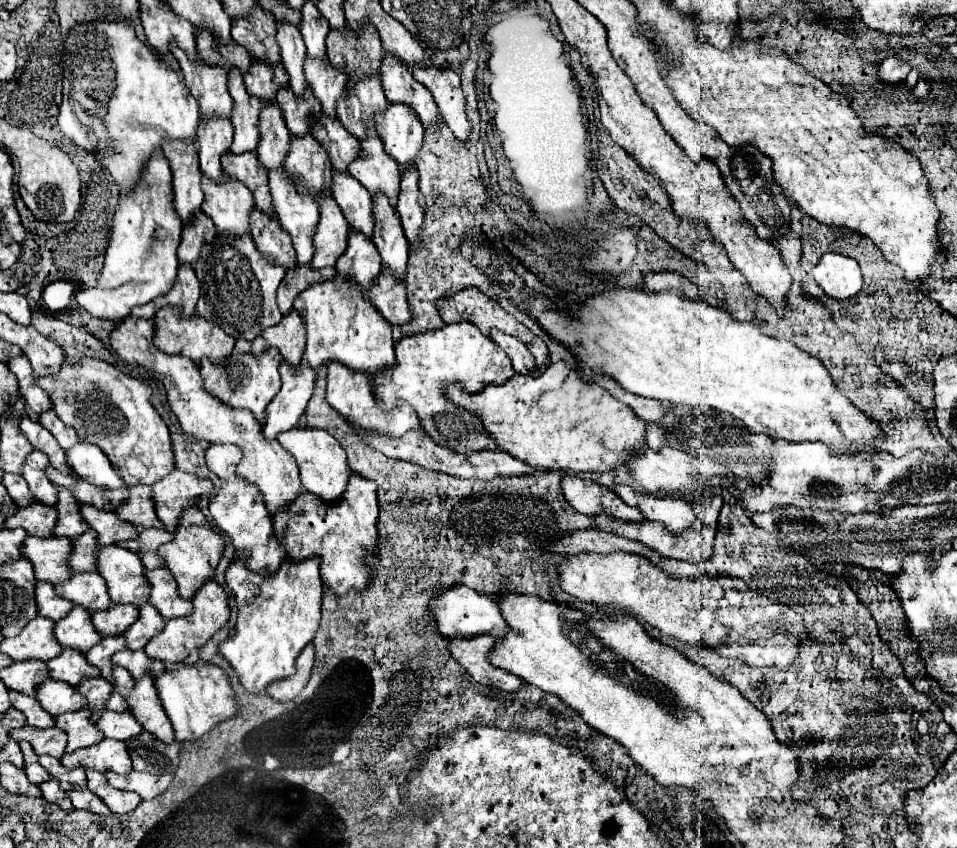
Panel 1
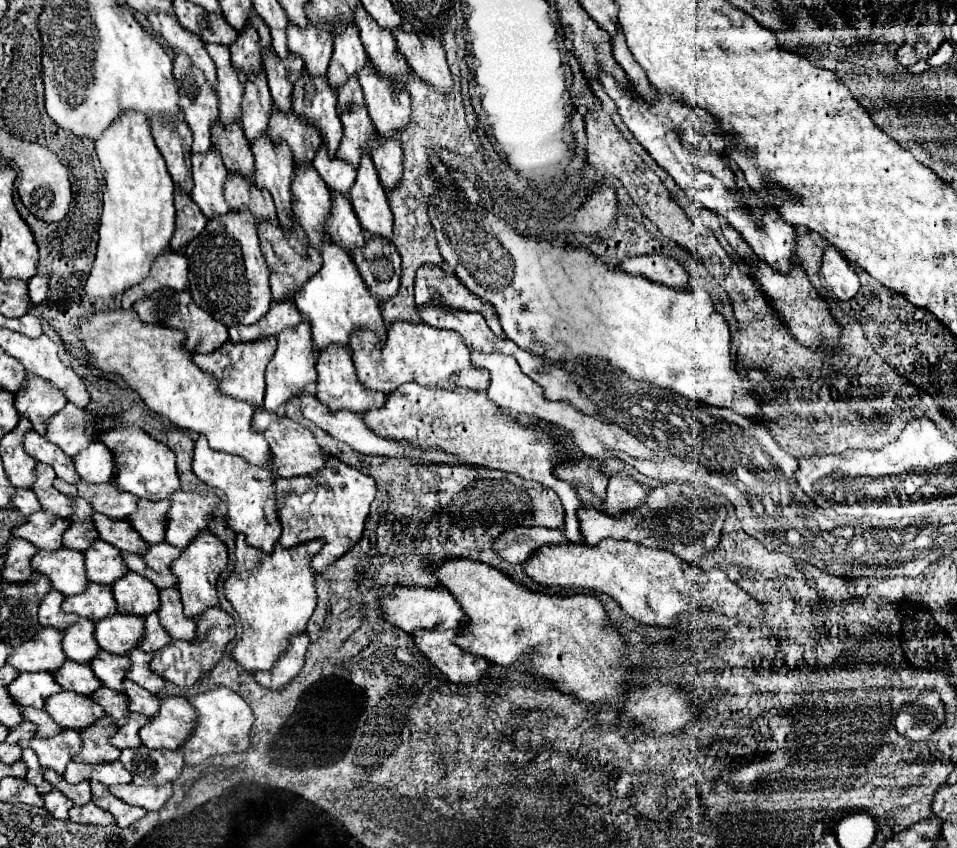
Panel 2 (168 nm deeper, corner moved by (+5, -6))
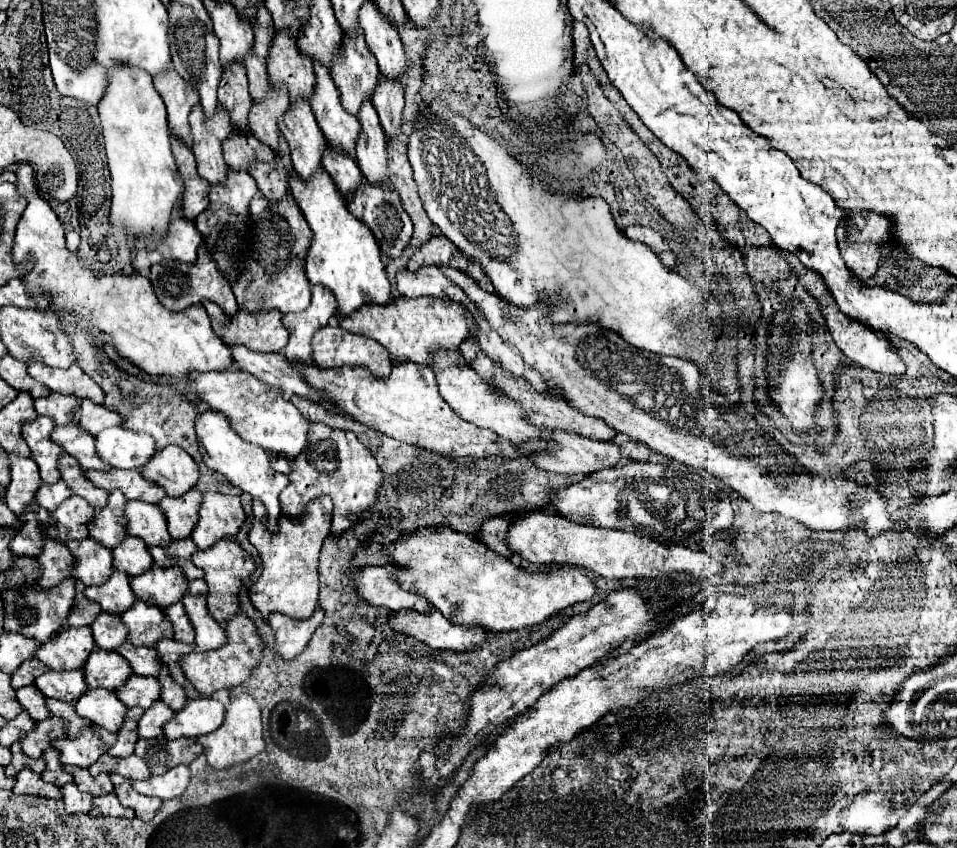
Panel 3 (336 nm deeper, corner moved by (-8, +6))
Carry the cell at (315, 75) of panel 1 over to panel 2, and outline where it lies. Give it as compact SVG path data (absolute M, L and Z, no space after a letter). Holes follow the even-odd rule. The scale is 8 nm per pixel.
M288 24L288 48L304 60L312 78L326 76L332 60L332 34L326 26L306 26L304 30Z

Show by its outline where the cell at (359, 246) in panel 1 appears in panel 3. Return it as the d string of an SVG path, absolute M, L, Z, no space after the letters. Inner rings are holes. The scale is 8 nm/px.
M325 144L325 160L321 160L321 164L345 196L357 190L363 182L363 176L361 176L361 170L357 168L355 158L341 156L341 152L333 152L329 144Z

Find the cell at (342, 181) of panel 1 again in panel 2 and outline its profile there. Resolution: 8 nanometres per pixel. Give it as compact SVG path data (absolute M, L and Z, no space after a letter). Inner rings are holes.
M322 144L312 166L324 178L328 190L350 198L352 182L356 182L356 170L352 170L352 164L346 164L344 160L338 160L338 158L330 158L326 152L326 144Z

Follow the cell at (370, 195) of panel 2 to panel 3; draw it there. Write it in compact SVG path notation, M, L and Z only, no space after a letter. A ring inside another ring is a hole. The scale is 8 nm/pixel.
M369 100L361 104L359 122L361 122L361 136L357 138L355 160L369 184L389 184L385 132Z

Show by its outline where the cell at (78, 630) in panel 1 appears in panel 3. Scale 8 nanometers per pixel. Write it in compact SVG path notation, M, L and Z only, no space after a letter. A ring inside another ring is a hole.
M101 612L91 624L95 644L103 650L117 650L123 642L127 642L125 624L121 624L121 616L113 612Z

